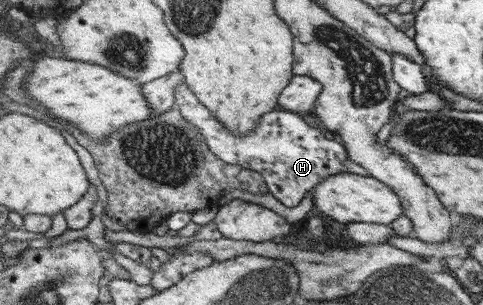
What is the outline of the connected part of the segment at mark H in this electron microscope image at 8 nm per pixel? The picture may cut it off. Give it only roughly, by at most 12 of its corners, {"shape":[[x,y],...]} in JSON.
{"shape":[[193,88],[175,109],[215,156],[259,172],[280,205],[297,207],[343,173],[345,144],[303,114],[276,109],[235,135]]}

